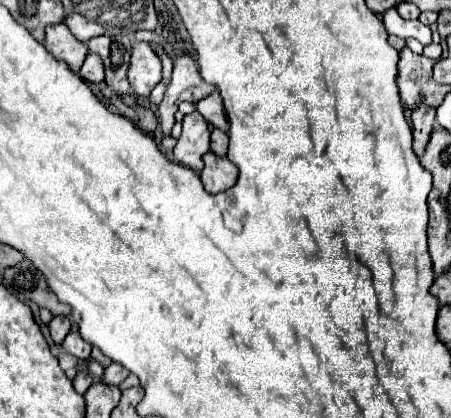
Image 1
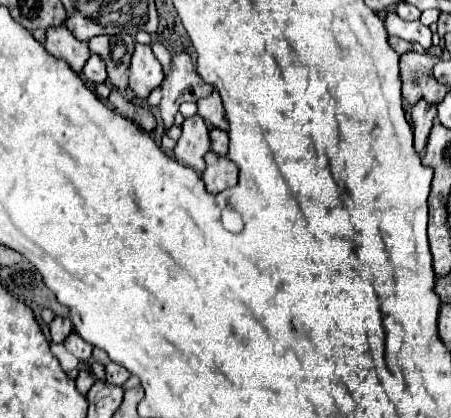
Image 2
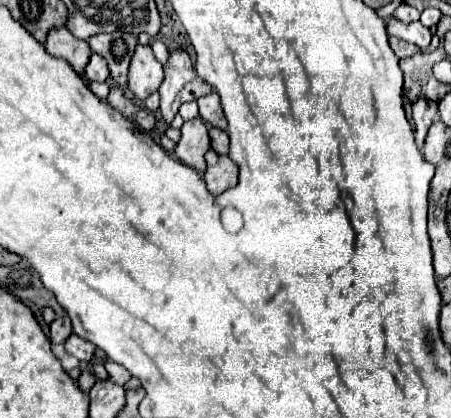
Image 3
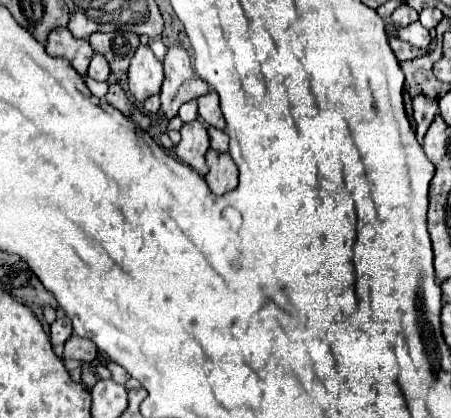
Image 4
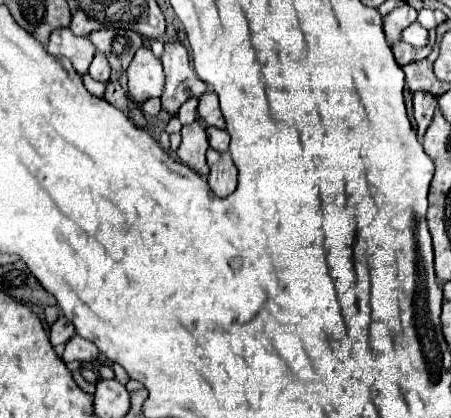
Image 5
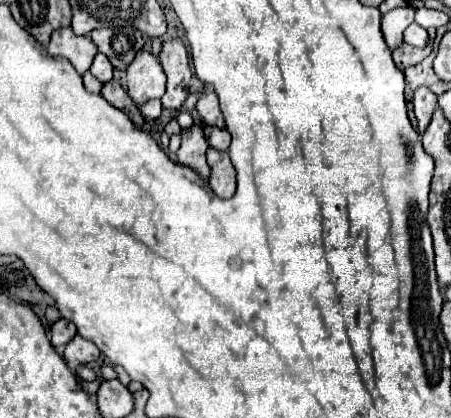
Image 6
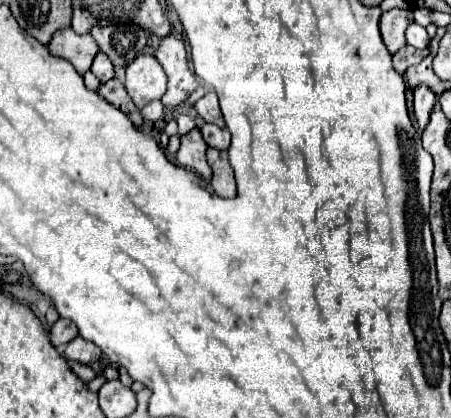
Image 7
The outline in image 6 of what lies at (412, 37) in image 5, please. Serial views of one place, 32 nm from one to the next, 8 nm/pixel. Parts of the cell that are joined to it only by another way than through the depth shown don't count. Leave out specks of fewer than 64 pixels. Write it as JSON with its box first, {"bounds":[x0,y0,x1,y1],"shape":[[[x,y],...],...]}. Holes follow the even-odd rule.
{"bounds":[404,22,428,48],"shape":[[[414,22],[414,24],[410,24],[410,26],[404,30],[404,42],[422,48],[422,46],[428,44],[428,32]]]}

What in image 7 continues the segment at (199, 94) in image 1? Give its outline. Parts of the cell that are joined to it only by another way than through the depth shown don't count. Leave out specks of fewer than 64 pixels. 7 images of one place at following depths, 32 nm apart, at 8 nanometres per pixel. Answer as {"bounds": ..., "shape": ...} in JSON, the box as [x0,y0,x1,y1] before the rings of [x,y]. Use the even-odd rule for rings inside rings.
{"bounds":[156,36,200,108],"shape":[[[166,36],[160,40],[156,58],[168,76],[168,90],[162,96],[162,104],[166,108],[176,108],[200,86],[196,74],[188,68],[186,46],[180,38]]]}

